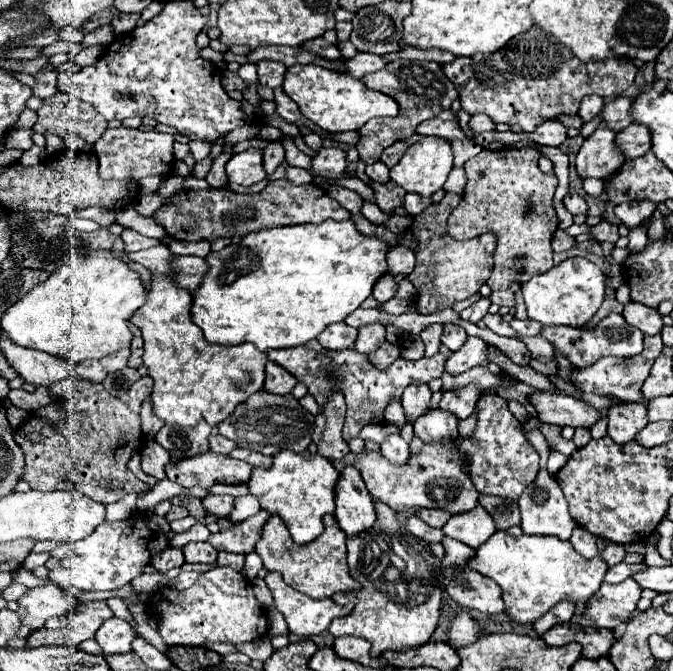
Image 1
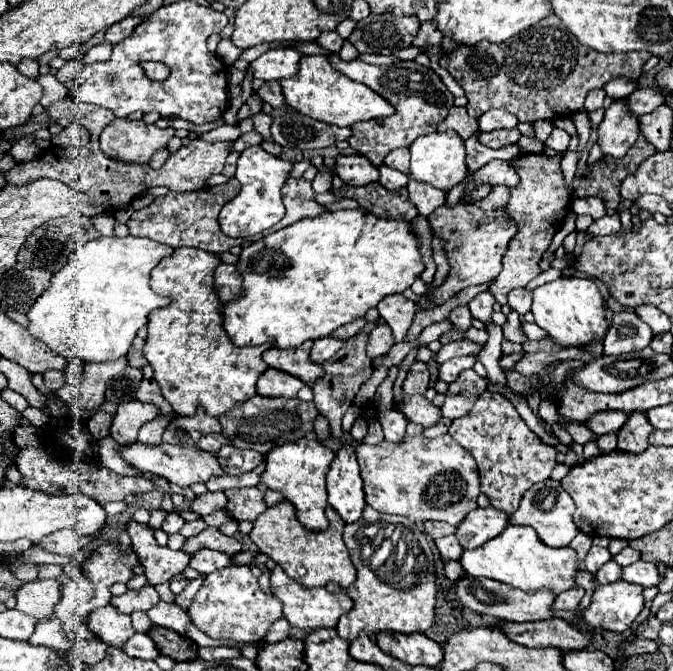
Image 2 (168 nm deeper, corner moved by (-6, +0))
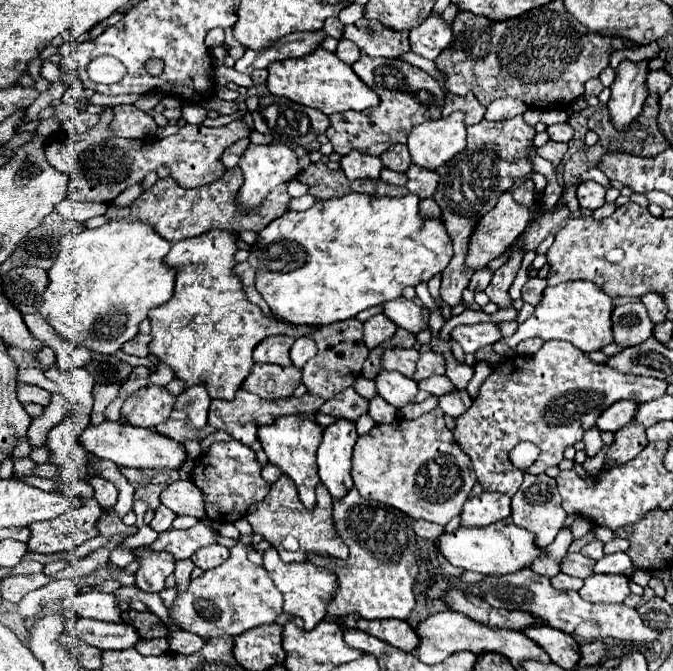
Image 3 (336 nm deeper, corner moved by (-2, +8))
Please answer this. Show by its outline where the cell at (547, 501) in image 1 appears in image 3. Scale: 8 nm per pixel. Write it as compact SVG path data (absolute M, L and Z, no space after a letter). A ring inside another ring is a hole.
M526 474L520 490L512 498L512 520L516 526L522 526L536 534L538 548L546 548L556 538L556 534L560 532L566 520L566 512L562 508L562 498L558 494L556 480L548 478L546 474L538 474L538 476Z

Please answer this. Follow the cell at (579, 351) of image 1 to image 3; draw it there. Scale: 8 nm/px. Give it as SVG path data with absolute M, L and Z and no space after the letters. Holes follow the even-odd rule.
M642 302L624 304L614 308L612 312L612 330L614 330L614 342L620 346L636 346L652 336L654 322L648 318L648 310Z

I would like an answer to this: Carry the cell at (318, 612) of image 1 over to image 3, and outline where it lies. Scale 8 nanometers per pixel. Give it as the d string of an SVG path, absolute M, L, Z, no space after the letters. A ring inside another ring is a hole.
M276 548L264 552L264 568L270 572L276 588L284 594L284 612L290 616L300 616L304 620L304 630L312 630L318 622L324 620L326 604L330 602L330 598L338 588L334 572L326 568L318 568L308 560L300 564L286 564L280 560Z

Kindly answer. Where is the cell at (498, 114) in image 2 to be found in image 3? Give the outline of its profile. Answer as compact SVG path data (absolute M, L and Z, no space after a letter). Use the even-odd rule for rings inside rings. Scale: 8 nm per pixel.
M498 98L494 102L488 104L488 110L486 110L486 120L506 120L506 118L512 118L516 114L524 114L528 110L528 106L524 106L520 100L516 98Z

